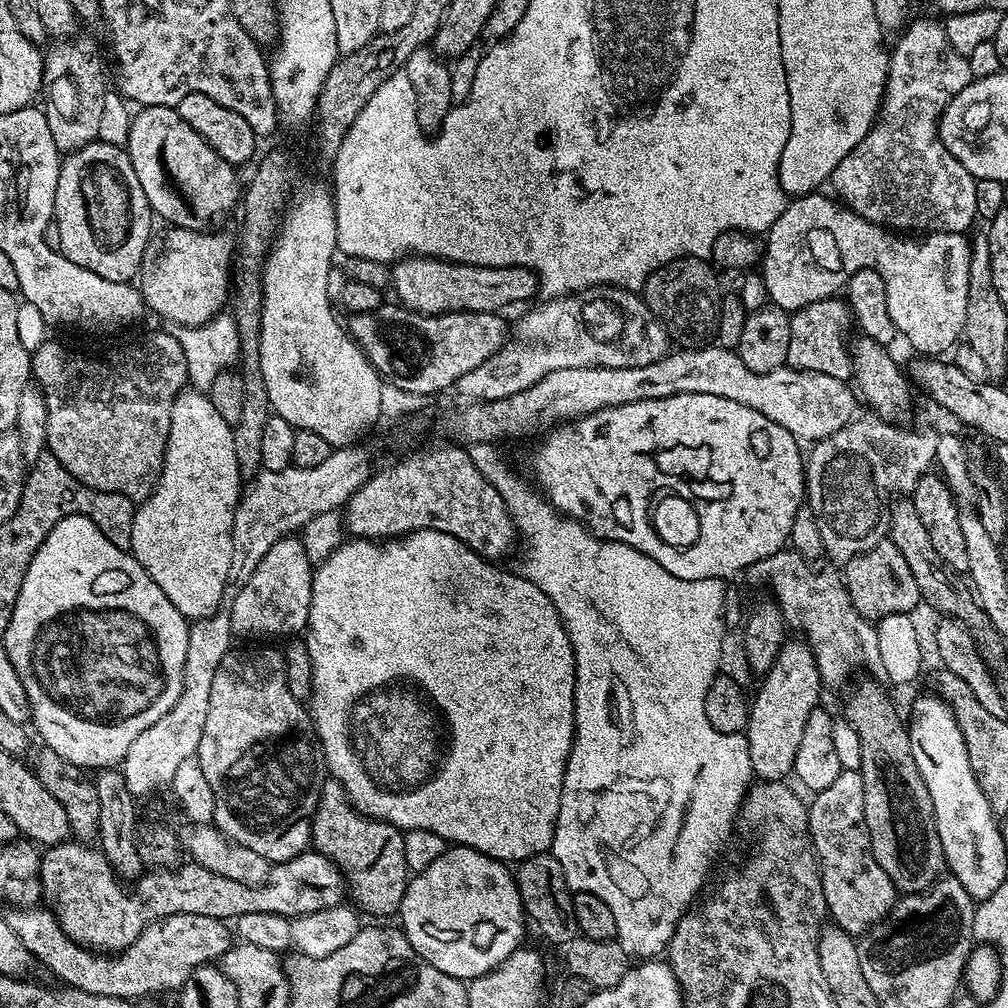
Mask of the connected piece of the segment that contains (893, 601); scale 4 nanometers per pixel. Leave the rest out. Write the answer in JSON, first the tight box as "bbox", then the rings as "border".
{"bbox":[842,538,921,622],"border":[[[886,538],[878,546],[855,556],[849,564],[843,565],[842,575],[850,602],[854,602],[854,610],[870,621],[879,622],[890,614],[915,613],[916,604],[921,603],[918,582],[914,582],[914,574],[910,574],[910,566],[906,558],[902,558],[902,550],[898,550],[891,539]]]}

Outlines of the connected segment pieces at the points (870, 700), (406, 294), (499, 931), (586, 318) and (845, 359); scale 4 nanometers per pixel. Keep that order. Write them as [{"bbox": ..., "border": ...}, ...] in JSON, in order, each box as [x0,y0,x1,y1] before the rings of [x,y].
[{"bbox":[842,680,946,893],"border":[[[876,680],[862,681],[849,694],[842,716],[856,726],[858,742],[862,745],[862,762],[858,770],[864,783],[866,826],[874,858],[878,858],[878,866],[886,870],[897,893],[921,892],[941,879],[946,868],[944,851],[938,838],[930,794],[910,754],[905,721],[900,721],[888,697],[889,689],[881,684]]]},{"bbox":[390,254,538,316],"border":[[[409,254],[393,263],[390,268],[390,288],[396,291],[395,299],[405,308],[423,312],[425,316],[436,316],[440,312],[500,312],[507,304],[520,304],[538,292],[538,277],[528,268],[491,268],[488,264],[461,264],[452,258],[437,258],[432,254]]]},{"bbox":[398,846,526,982],"border":[[[463,846],[445,847],[442,858],[437,858],[432,865],[426,866],[424,872],[415,873],[409,879],[406,886],[406,894],[400,903],[400,911],[398,913],[399,927],[402,929],[404,937],[410,942],[410,946],[414,946],[414,950],[426,962],[430,962],[430,966],[434,966],[438,970],[442,970],[442,974],[450,974],[454,978],[469,982],[477,979],[480,975],[494,971],[500,964],[506,962],[510,958],[510,954],[521,947],[520,939],[524,936],[524,924],[526,925],[526,917],[524,915],[524,903],[518,894],[518,886],[516,885],[516,877],[513,869],[509,867],[503,860],[495,860],[486,854],[482,854],[473,848],[465,848]]]},{"bbox":[455,286,670,402],"border":[[[601,286],[585,288],[582,292],[573,292],[571,296],[548,298],[543,302],[545,304],[541,308],[526,313],[514,324],[514,335],[508,343],[501,346],[490,358],[486,358],[482,366],[474,366],[470,374],[462,374],[462,378],[456,380],[455,391],[460,391],[465,396],[465,401],[483,402],[518,394],[554,370],[650,366],[650,362],[658,362],[670,351],[668,332],[635,291]]]},{"bbox":[787,298,854,381],"border":[[[840,298],[819,300],[810,306],[799,308],[791,313],[791,317],[787,367],[797,368],[799,372],[830,374],[830,378],[851,381],[852,350],[848,331],[853,331],[854,319],[848,304]]]}]

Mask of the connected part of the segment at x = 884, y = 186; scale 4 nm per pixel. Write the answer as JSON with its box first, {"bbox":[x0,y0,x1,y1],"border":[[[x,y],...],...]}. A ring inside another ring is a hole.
{"bbox":[830,19,977,234],"border":[[[913,19],[899,33],[896,45],[891,45],[888,58],[888,81],[884,87],[884,99],[880,101],[880,114],[876,117],[876,124],[838,162],[832,172],[830,188],[842,201],[844,207],[857,212],[875,224],[882,224],[889,230],[903,230],[908,234],[927,234],[930,232],[963,232],[969,231],[972,220],[977,219],[974,206],[974,190],[976,177],[950,154],[940,140],[940,118],[946,106],[964,87],[971,84],[974,77],[968,57],[958,54],[954,46],[946,38],[943,23],[935,24],[932,20]]]}

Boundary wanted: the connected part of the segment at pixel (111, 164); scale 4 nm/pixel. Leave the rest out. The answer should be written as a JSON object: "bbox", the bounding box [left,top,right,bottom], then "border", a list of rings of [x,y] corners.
{"bbox":[52,139,154,284],"border":[[[95,139],[63,157],[58,174],[58,186],[54,194],[52,211],[54,221],[58,226],[62,226],[59,230],[64,232],[70,230],[72,234],[78,232],[86,236],[86,218],[80,198],[80,182],[84,182],[88,194],[96,232],[106,244],[110,244],[110,238],[114,238],[112,256],[106,256],[104,264],[96,264],[93,273],[102,278],[110,278],[110,282],[127,284],[135,281],[144,263],[144,252],[148,249],[148,241],[154,235],[152,229],[154,213],[141,183],[138,182],[138,175],[134,172],[127,151],[118,145],[110,145]]]}

